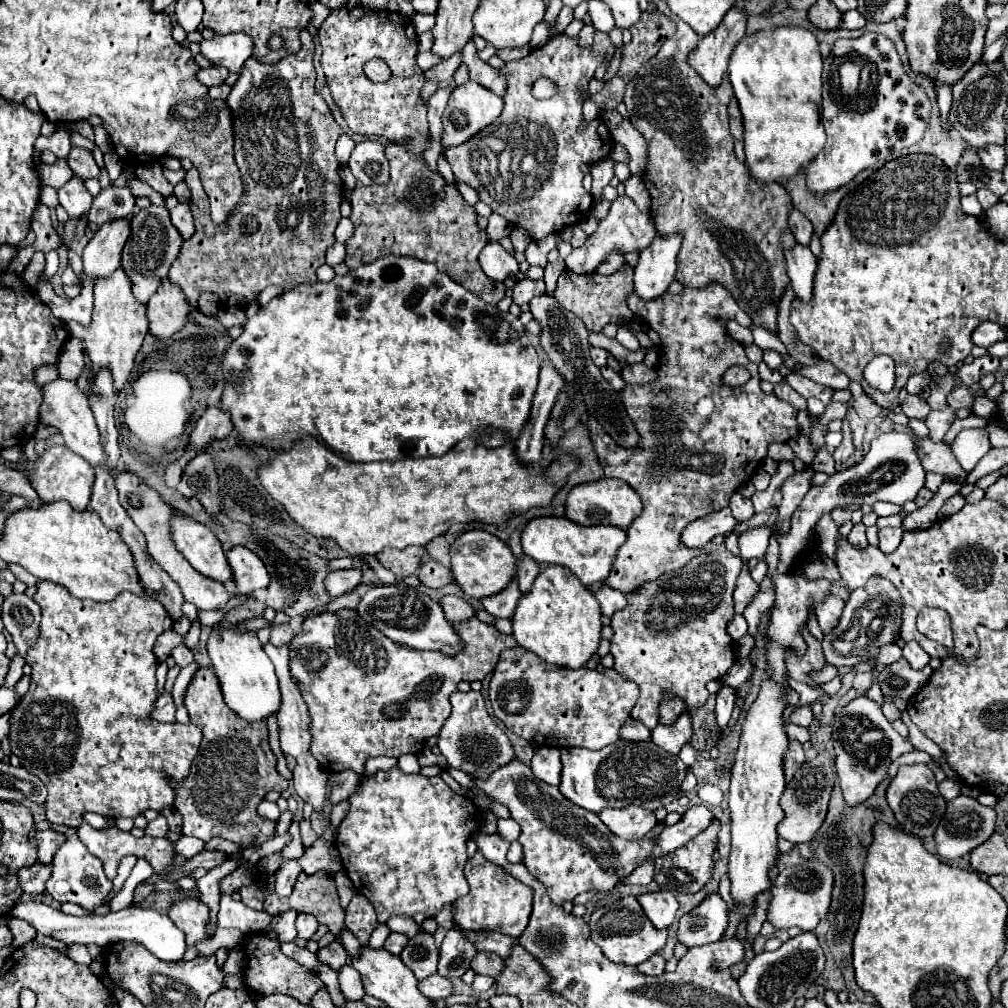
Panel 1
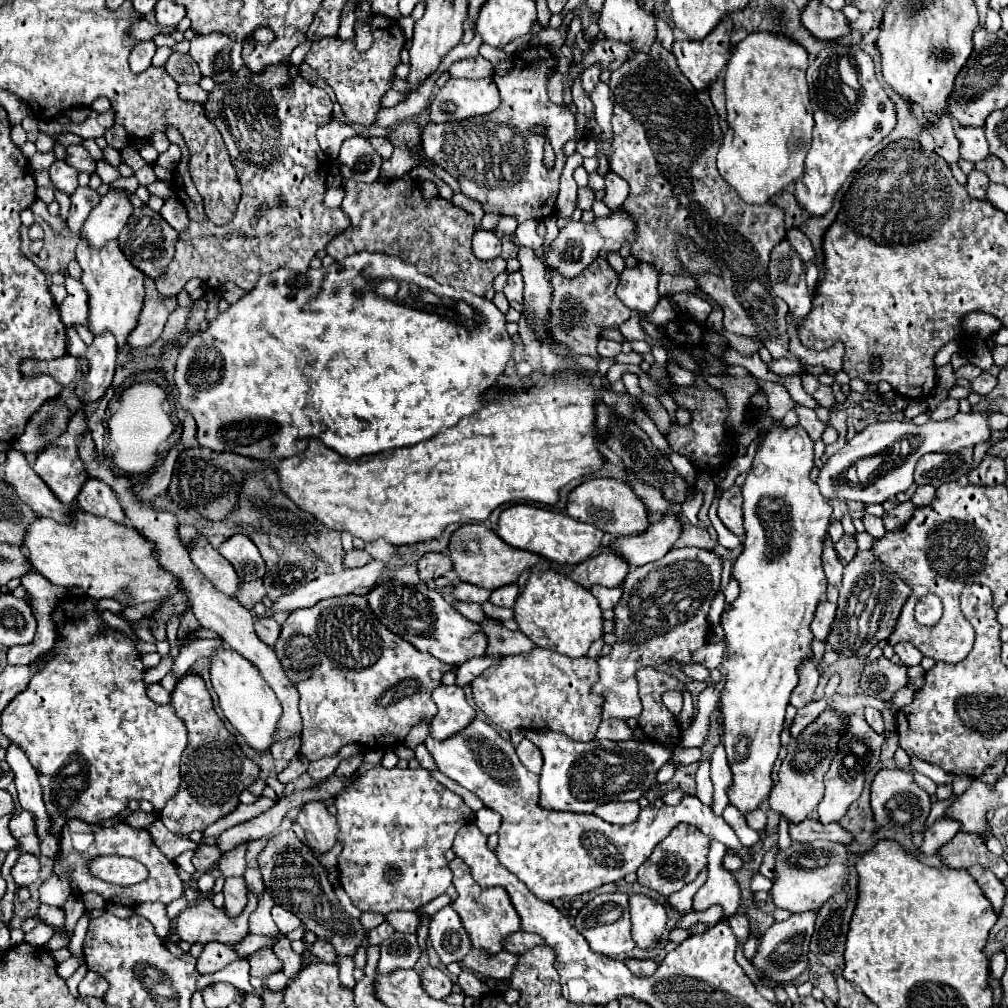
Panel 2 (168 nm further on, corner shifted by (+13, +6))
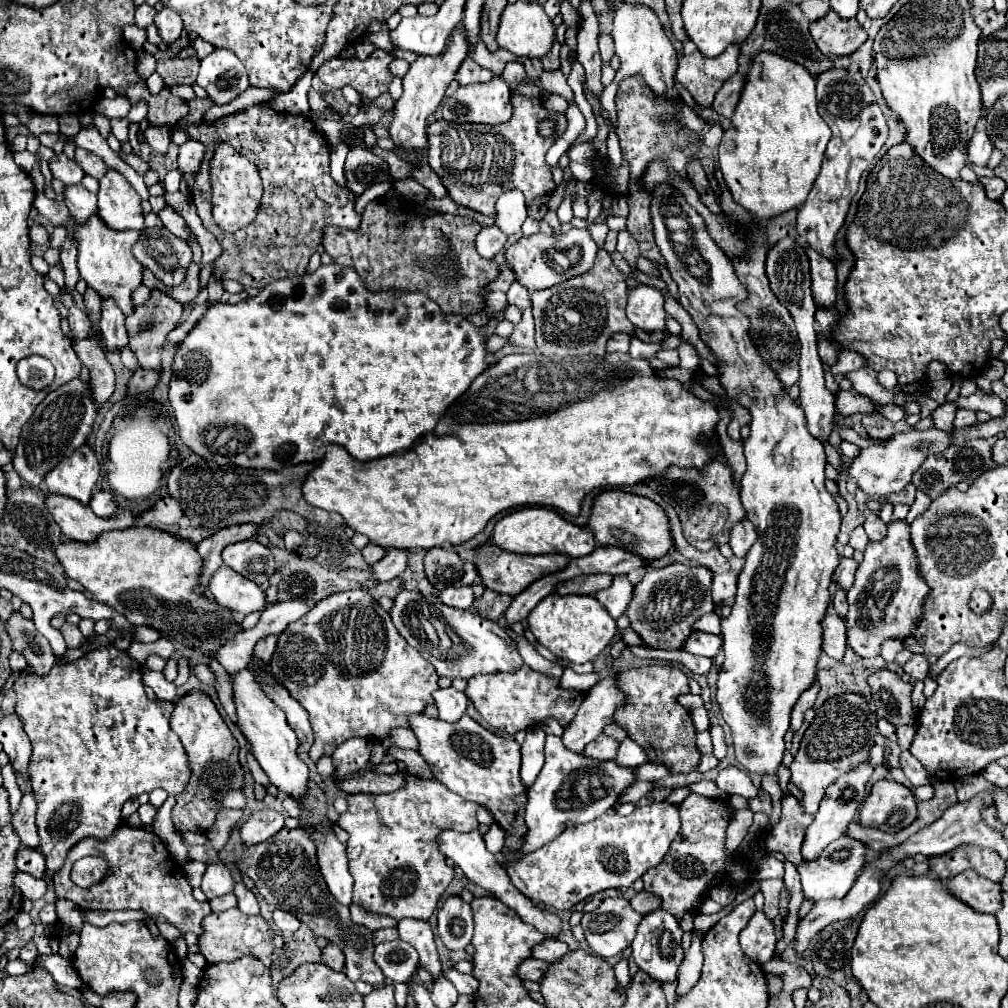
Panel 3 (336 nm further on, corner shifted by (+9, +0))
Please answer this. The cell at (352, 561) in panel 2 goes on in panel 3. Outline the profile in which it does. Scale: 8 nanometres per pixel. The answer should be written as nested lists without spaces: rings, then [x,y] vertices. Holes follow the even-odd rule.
[[[368,544],[366,548],[362,548],[362,556],[364,556],[364,562],[366,564],[378,562],[380,558],[384,558],[384,554],[386,554],[386,550],[382,550],[382,548],[374,546],[374,544]]]

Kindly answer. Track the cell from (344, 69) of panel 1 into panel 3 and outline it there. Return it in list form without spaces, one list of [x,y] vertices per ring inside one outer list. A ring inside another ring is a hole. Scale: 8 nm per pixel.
[[[378,48],[366,60],[336,56],[330,62],[324,62],[316,74],[326,86],[334,90],[352,86],[362,98],[376,100],[388,90],[388,84],[394,78],[388,68],[392,60],[392,52]]]

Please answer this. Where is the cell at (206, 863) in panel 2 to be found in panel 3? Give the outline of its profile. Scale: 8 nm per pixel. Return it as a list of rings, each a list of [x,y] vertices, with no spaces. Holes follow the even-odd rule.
[[[234,828],[230,834],[230,840],[218,854],[220,854],[220,862],[226,866],[238,864],[254,880],[256,890],[264,896],[268,904],[294,914],[316,936],[322,936],[328,942],[336,944],[346,956],[344,972],[352,982],[362,980],[368,984],[384,984],[384,976],[378,970],[378,966],[374,966],[374,960],[372,960],[372,954],[374,954],[372,932],[366,926],[354,924],[350,920],[350,910],[338,904],[336,898],[328,892],[328,886],[318,870],[316,846],[304,830],[282,828],[274,838],[266,842],[258,846],[242,848],[240,832]]]

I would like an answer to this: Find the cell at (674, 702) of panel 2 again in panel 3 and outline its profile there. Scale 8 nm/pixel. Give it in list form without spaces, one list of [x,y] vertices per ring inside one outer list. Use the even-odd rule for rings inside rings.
[[[691,693],[681,695],[678,698],[678,702],[689,711],[703,705],[702,697],[700,695],[693,695]]]

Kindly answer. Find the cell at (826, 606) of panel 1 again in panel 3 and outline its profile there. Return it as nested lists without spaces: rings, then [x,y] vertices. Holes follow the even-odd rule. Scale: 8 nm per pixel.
[[[828,614],[822,620],[822,628],[824,628],[824,642],[822,642],[822,650],[834,658],[840,660],[844,656],[846,650],[846,626],[844,620],[836,614]]]

